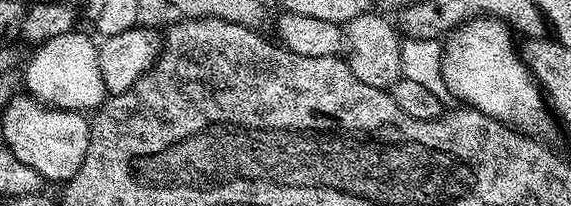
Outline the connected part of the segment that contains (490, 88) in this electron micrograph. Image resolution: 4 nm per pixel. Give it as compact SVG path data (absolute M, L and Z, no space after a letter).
M481 16L463 22L443 43L442 76L453 99L461 98L465 107L514 126L521 134L548 136L544 134L551 132L553 118L549 103L536 77L520 59L517 43L512 43L512 38L513 31L503 18Z

